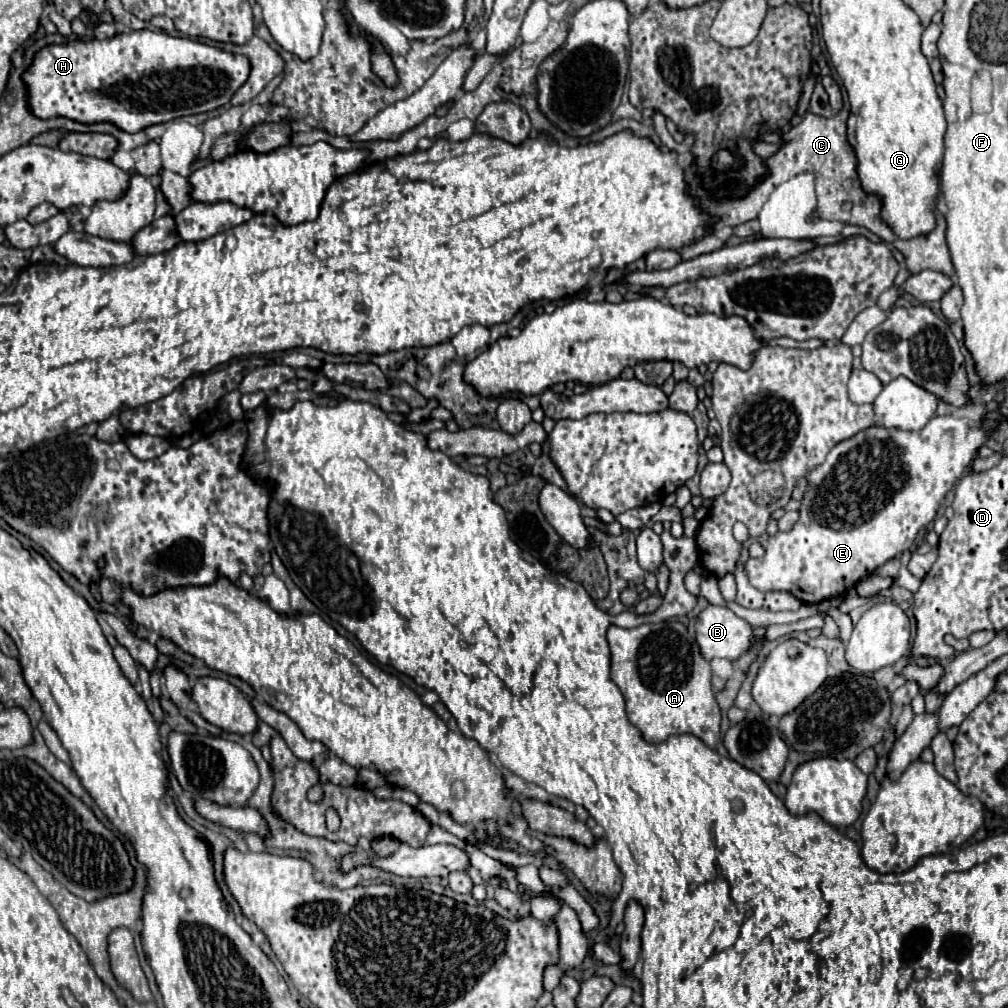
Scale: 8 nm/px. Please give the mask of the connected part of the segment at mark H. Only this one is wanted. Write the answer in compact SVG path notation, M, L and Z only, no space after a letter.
M147 28L143 30L133 30L133 32L121 32L121 34L115 34L107 40L89 40L89 42L83 42L83 40L69 40L69 42L63 42L63 44L49 44L49 46L43 46L39 52L35 52L31 64L27 66L27 70L21 74L21 80L25 82L25 88L27 88L27 106L29 106L29 112L35 116L35 118L57 118L57 116L63 116L63 118L69 118L69 120L75 120L75 122L81 122L81 124L95 124L95 122L109 122L109 124L115 124L119 130L127 132L127 134L135 134L135 132L141 132L143 128L149 128L153 124L163 124L163 122L169 122L169 120L175 120L175 118L181 118L181 116L189 116L189 114L201 114L201 112L209 112L209 110L215 110L223 104L227 104L231 100L231 96L237 92L237 88L241 88L245 84L249 76L249 60L245 56L239 56L239 54L231 54L231 52L223 52L215 46L207 46L207 44L201 44L201 42L193 42L189 38L179 38L179 36L169 36L165 32L151 32Z

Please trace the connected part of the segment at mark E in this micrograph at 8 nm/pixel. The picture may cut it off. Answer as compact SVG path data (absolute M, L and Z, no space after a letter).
M935 416L919 432L869 426L839 442L825 462L807 474L809 486L799 510L799 522L789 532L769 536L763 544L765 556L749 558L745 570L751 586L761 592L787 590L803 604L819 604L833 596L843 596L851 586L869 576L871 570L903 554L913 544L919 530L933 522L941 500L963 476L985 440L987 434L983 434L981 422Z

